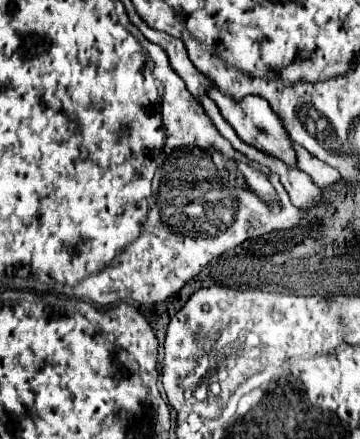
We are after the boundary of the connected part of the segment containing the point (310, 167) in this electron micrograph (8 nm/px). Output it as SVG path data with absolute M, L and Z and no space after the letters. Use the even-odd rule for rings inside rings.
M295 145L297 149L297 167L301 171L305 171L307 175L311 175L311 179L319 185L319 187L333 187L341 181L341 175L337 173L337 169L325 165L323 161L317 161L315 157L309 157L309 153L305 153L305 149L301 149L299 145Z

